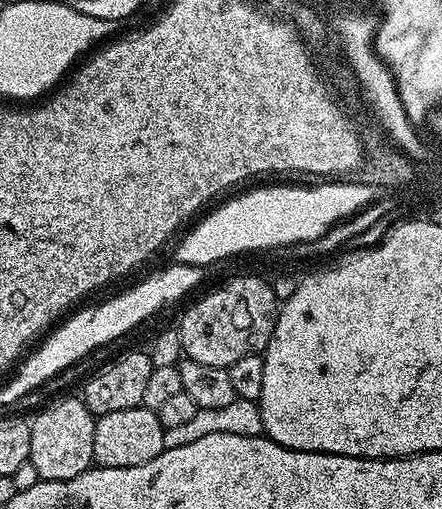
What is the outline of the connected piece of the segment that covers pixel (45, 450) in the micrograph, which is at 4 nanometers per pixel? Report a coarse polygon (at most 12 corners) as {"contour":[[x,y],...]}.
{"contour":[[78,396],[30,418],[41,481],[93,465],[96,416]]}

